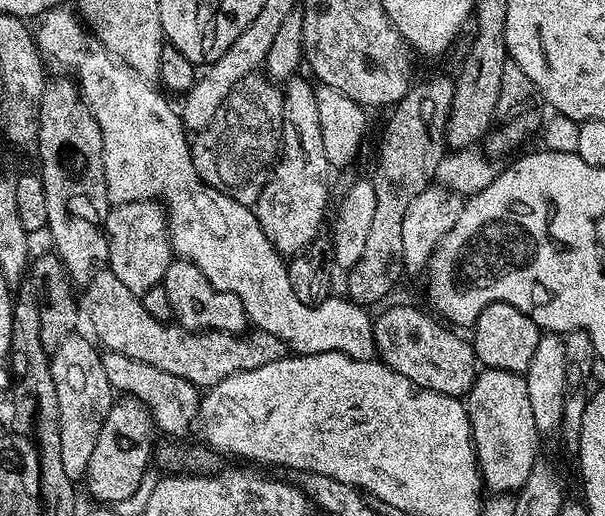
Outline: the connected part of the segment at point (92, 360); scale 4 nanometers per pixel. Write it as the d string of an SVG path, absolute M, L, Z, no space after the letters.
M76 333L65 337L65 341L50 352L51 376L53 385L57 385L57 409L61 409L61 466L65 468L65 477L72 481L86 476L89 457L93 457L97 436L101 433L101 425L105 425L105 417L109 417L113 402L113 389L109 377L105 377L100 348L84 335Z

